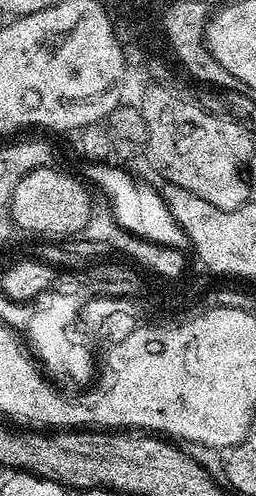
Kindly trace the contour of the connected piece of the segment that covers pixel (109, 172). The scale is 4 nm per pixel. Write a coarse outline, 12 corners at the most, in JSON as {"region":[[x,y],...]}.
{"region":[[85,164],[117,223],[150,243],[189,243],[163,192],[116,165]]}

